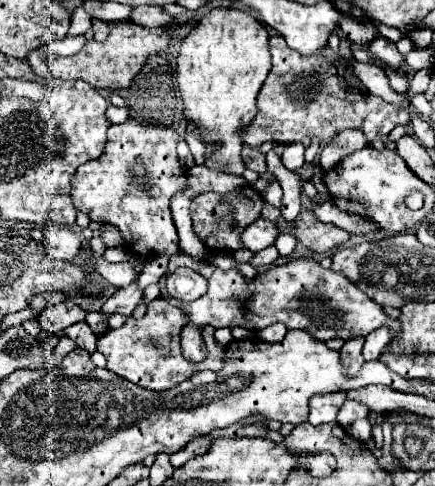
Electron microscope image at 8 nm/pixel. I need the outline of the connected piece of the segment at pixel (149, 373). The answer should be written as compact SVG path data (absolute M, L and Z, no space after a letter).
M157 297L157 299L149 301L145 317L141 317L141 319L129 317L123 327L111 329L105 335L101 335L97 341L97 351L107 357L109 371L113 371L115 375L119 375L139 387L153 389L153 391L171 389L171 387L183 383L185 379L193 377L199 369L223 367L225 347L215 341L213 327L203 329L203 341L207 345L207 359L201 363L189 363L183 359L181 347L179 347L179 333L181 333L183 323L185 323L185 315L177 307L173 307L169 301L165 301L163 297Z

